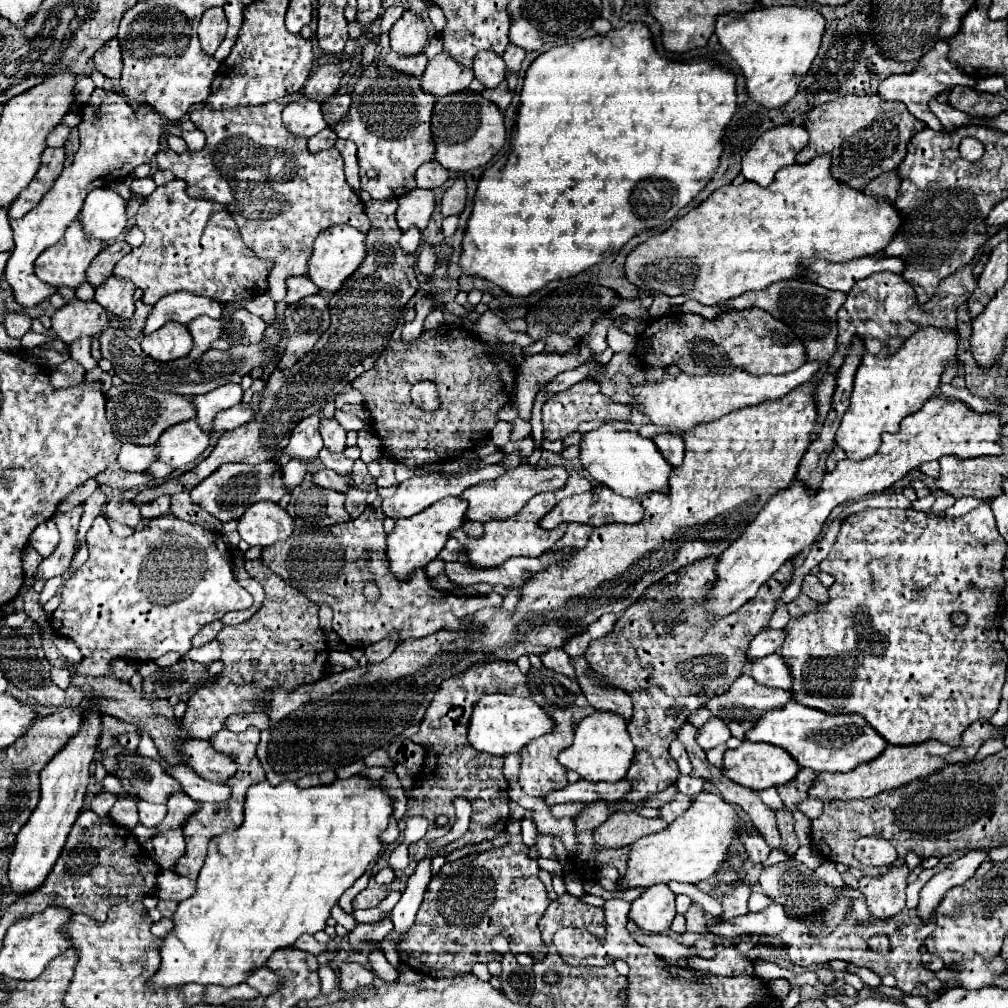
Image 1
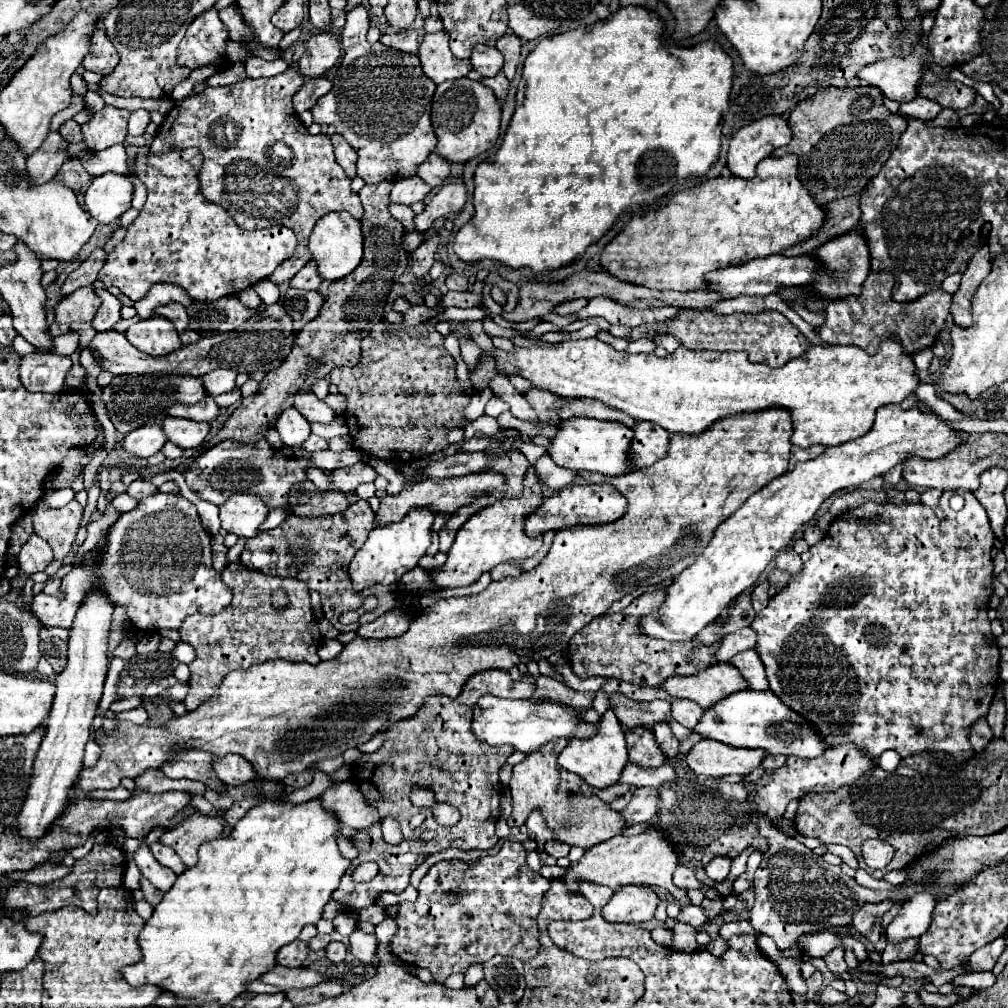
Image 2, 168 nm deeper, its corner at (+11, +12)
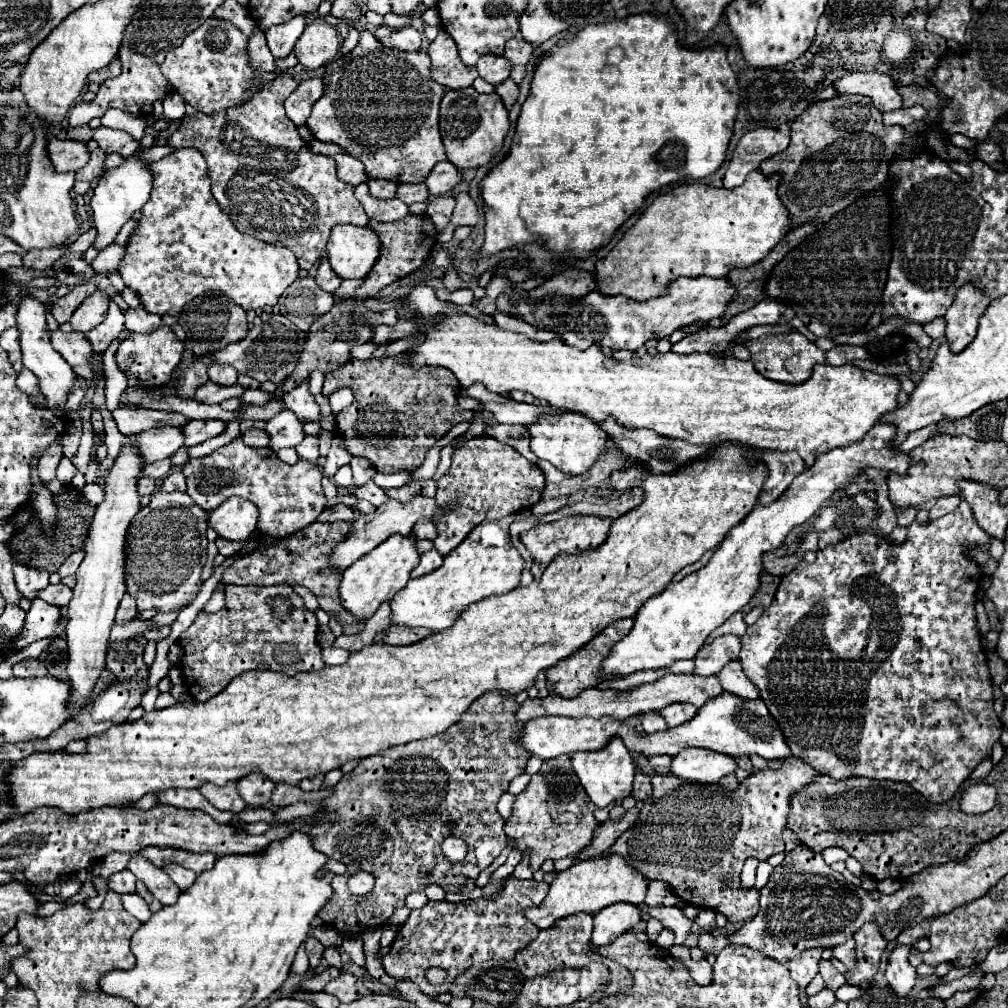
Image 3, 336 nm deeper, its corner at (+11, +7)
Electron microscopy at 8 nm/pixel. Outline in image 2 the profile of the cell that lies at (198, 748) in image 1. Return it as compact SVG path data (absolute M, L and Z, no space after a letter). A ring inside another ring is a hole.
M238 754L212 756L212 768L218 778L228 786L242 786L256 778L252 764L246 758L240 758Z

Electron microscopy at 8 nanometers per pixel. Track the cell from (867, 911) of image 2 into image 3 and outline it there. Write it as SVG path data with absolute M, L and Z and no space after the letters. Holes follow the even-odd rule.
M864 923L860 931L854 933L856 941L856 967L846 971L846 983L848 985L860 985L862 981L874 979L882 953L886 951L888 941L880 935L880 929L876 923Z

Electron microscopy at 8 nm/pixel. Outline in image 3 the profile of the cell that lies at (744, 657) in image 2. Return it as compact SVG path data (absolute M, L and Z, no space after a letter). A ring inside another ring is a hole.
M740 661L728 663L728 665L718 673L718 679L720 679L722 689L728 691L728 693L732 693L732 695L738 695L738 697L742 697L742 699L758 699L758 697L760 697L756 685L744 675Z

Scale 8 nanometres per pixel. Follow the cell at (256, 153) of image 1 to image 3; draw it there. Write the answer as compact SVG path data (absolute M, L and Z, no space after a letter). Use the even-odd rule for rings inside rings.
M280 73L270 85L264 85L244 107L234 107L220 111L216 115L196 113L182 119L182 127L172 133L168 145L172 147L194 147L208 163L208 177L212 181L212 195L232 219L234 227L250 237L266 243L284 245L294 251L302 269L310 271L324 255L330 231L334 225L366 225L368 217L354 197L354 187L346 185L336 177L336 163L332 157L316 155L300 139L296 125L286 117L284 101L298 87L298 83L288 75Z

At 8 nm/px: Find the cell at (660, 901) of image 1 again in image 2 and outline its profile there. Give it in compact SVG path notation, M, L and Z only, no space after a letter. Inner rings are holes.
M628 884L614 892L610 902L604 906L604 918L608 922L640 924L654 918L660 898L648 886Z

